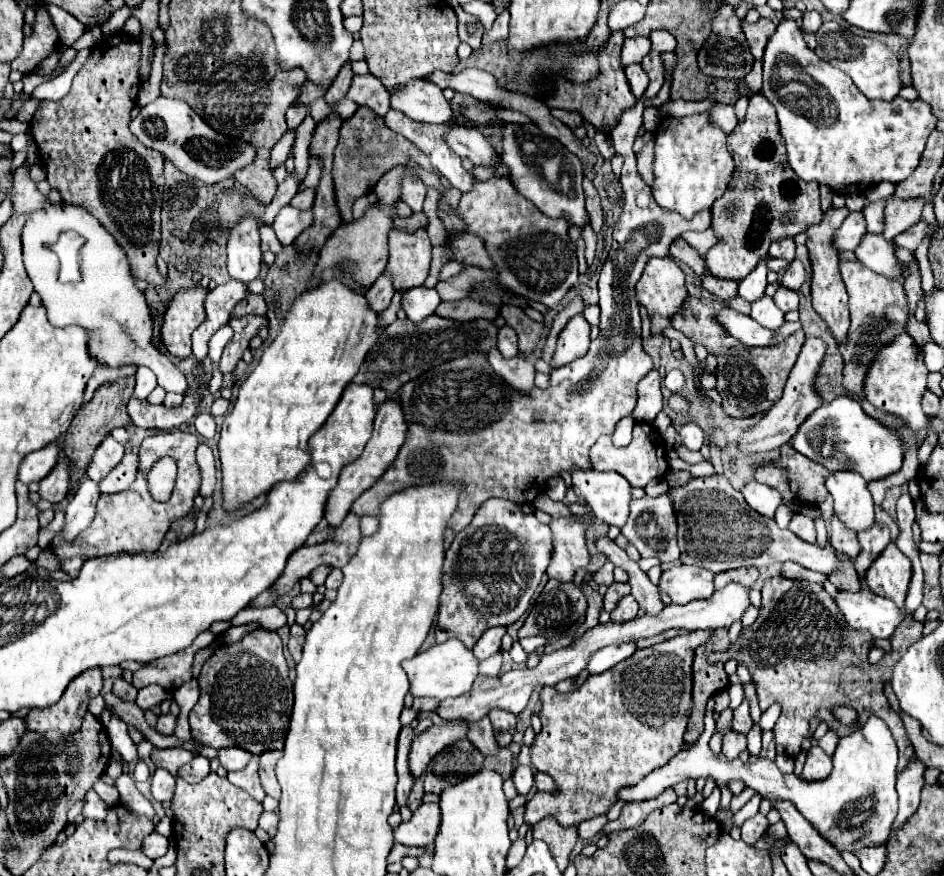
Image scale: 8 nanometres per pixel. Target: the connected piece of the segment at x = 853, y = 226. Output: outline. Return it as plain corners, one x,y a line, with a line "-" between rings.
850,213
836,235
832,237
832,247
836,251
854,251
858,243
862,241
862,235
866,233
864,225
864,215
862,213

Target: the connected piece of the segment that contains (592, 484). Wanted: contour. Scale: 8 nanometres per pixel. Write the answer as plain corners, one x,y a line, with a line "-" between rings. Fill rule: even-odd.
576,471
572,473
572,491
592,509
598,521
622,527
628,519
630,485
620,473

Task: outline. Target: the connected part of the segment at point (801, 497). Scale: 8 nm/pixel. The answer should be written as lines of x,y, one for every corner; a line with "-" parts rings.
788,443
780,447
778,465
788,473
790,491
796,503
818,507
826,499
828,491
824,481
830,475
828,469
816,465
814,461
808,461
808,457
796,453
796,449
792,449
792,445

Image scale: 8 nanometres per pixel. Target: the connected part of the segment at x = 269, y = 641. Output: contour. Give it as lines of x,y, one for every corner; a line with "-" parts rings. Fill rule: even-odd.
254,629
240,641
218,647
204,663
198,681
200,699
190,711
194,741
214,749
240,747
254,755
284,747
294,695
278,633

